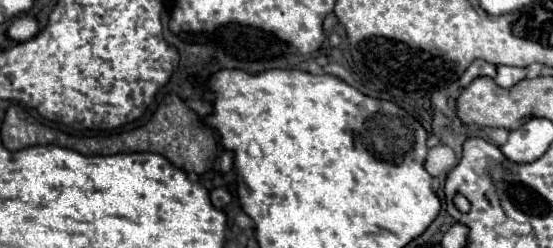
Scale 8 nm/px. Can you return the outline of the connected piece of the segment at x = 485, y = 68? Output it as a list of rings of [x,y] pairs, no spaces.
[[[473,61],[471,67],[461,75],[459,87],[461,87],[461,89],[467,87],[467,85],[469,85],[473,79],[477,79],[477,77],[495,77],[495,73],[497,73],[497,67],[495,67],[495,65],[491,65],[491,63],[487,63],[487,61]]]

